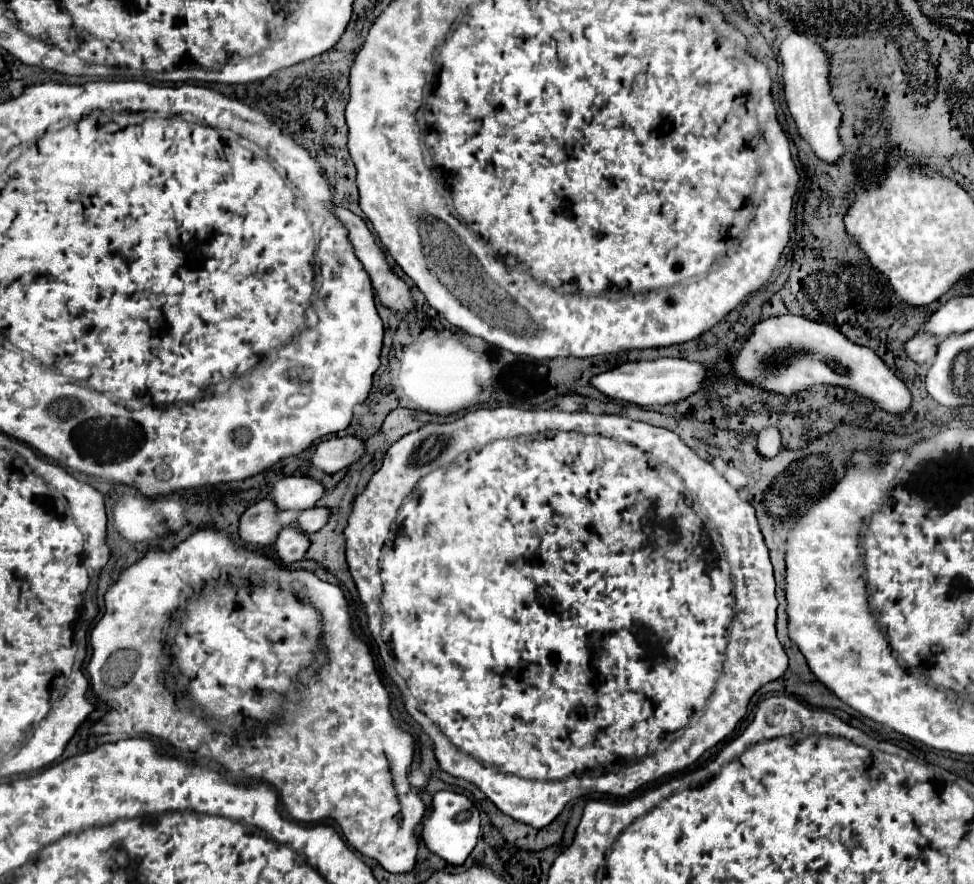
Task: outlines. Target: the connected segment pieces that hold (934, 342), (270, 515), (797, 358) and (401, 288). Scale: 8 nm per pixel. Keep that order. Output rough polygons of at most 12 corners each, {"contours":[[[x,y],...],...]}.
{"contours":[[[918,332],[904,344],[914,362],[930,362],[938,350],[938,338]],[[264,498],[240,518],[240,538],[278,538],[278,506]],[[776,316],[734,374],[792,396],[834,384],[884,412],[912,396],[874,350],[828,324]],[[336,208],[378,300],[406,316],[408,286],[392,272],[360,216]]]}

